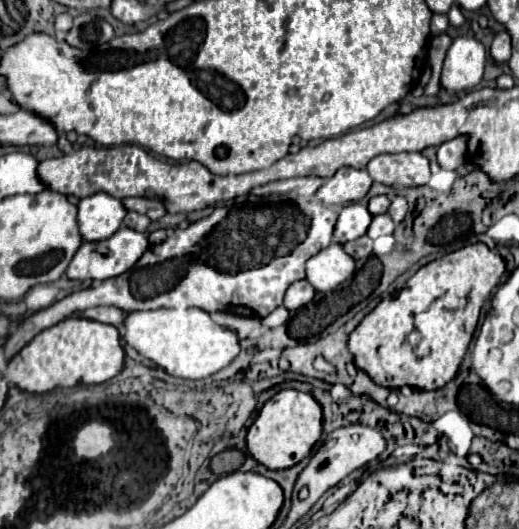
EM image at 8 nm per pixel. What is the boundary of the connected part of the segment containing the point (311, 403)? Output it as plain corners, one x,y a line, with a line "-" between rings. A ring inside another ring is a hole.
281,390
261,408
257,420
247,432
247,450
263,466
285,470
301,462
318,442
323,430
323,412
319,402
299,390

